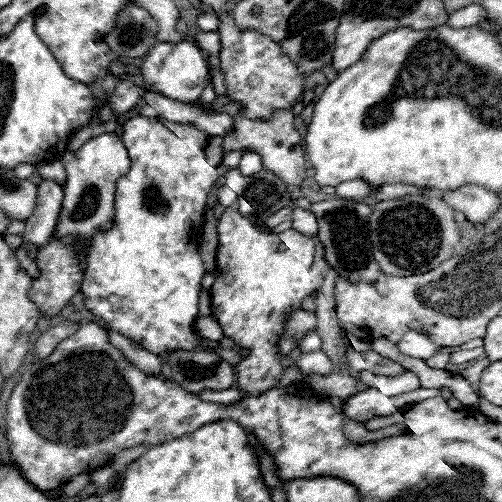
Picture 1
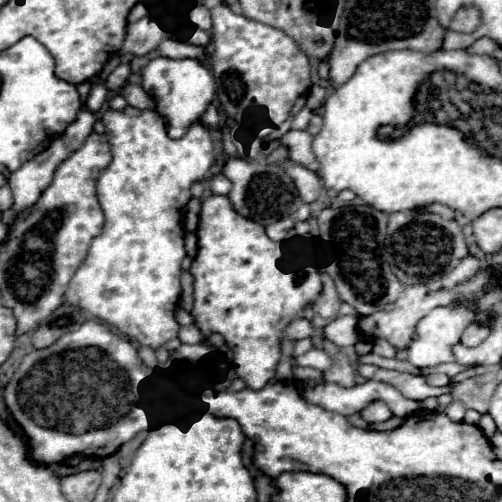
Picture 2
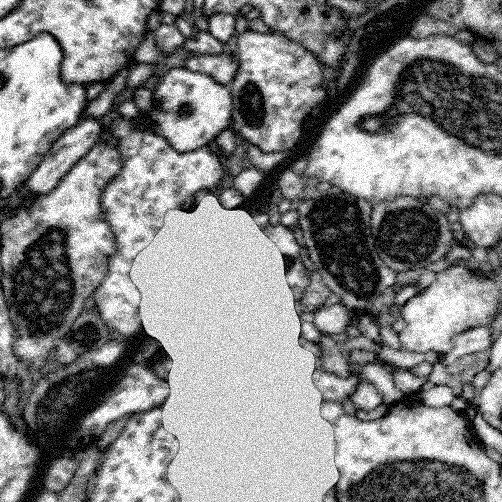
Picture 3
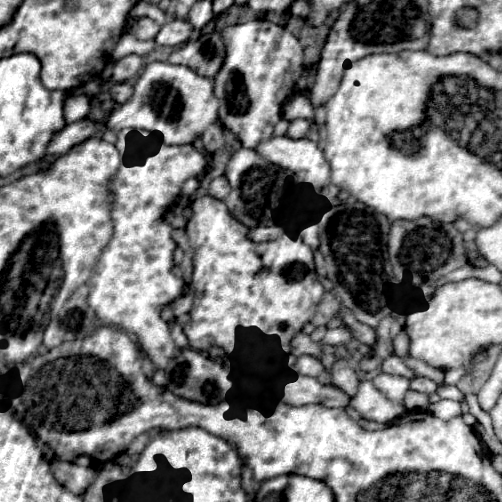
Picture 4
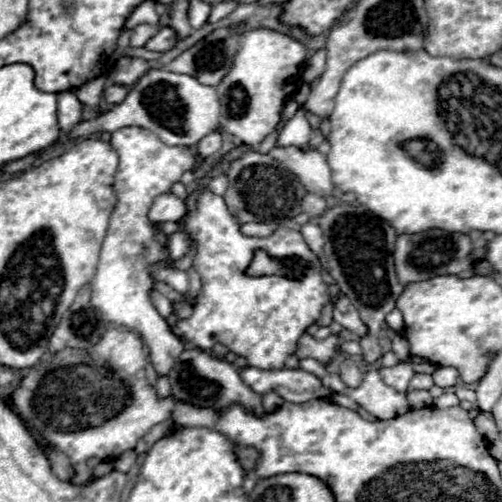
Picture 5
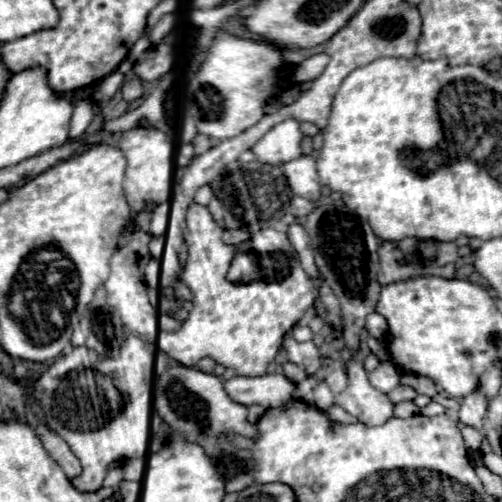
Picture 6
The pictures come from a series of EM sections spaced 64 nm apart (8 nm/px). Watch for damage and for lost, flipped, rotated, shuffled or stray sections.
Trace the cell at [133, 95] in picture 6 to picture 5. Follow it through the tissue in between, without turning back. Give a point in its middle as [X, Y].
[116, 94]

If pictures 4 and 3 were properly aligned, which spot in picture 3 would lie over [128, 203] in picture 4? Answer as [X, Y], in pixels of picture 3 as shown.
[133, 215]

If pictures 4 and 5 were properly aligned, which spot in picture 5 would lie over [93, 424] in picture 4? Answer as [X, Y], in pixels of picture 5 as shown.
[97, 426]

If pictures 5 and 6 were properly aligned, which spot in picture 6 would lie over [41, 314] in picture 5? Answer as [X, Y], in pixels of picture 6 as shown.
[59, 306]

